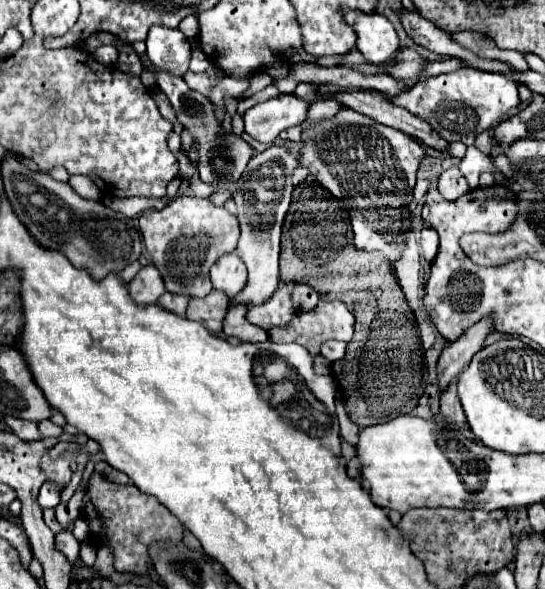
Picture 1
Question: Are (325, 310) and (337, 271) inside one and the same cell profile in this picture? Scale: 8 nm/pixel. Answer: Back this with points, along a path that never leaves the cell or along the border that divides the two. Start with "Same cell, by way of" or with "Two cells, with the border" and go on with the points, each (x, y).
Two cells, with the border (319, 294), (327, 295), (327, 298), (331, 300), (343, 301), (354, 314), (354, 334), (348, 344)

